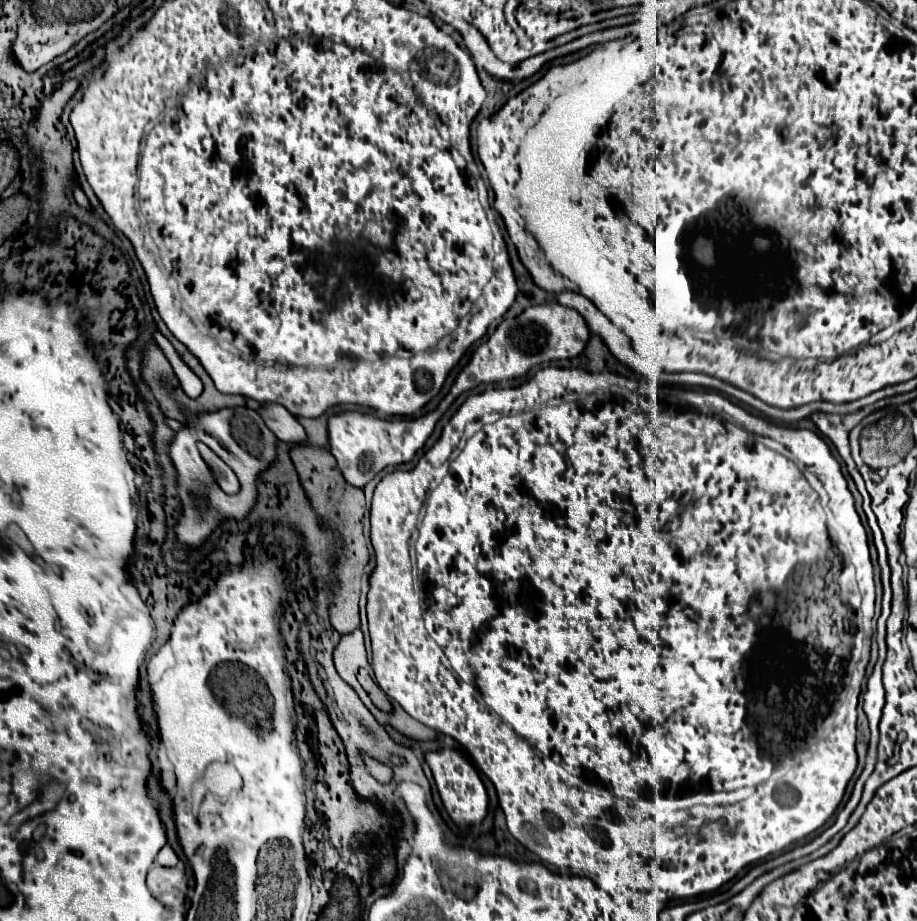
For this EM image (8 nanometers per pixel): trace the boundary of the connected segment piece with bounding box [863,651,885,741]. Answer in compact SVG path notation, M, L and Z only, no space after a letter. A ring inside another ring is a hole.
M879 651L879 659L873 667L873 673L867 681L867 691L863 695L863 711L869 719L869 727L871 727L871 741L873 737L879 737L879 719L881 719L881 709L885 705L885 689L883 689L883 681L881 681L881 667L885 661L885 651Z

